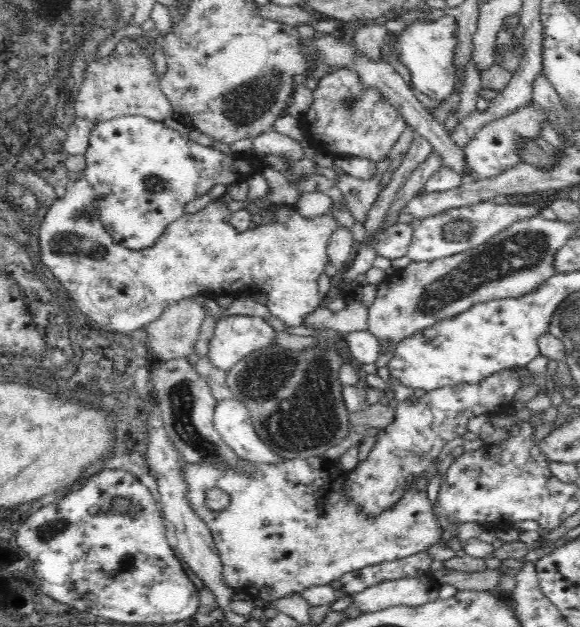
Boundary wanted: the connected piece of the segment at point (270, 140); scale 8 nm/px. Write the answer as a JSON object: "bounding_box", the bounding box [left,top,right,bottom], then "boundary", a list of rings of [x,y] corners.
{"bounding_box":[252,131,305,163],"boundary":[[[271,131],[252,139],[253,153],[261,153],[263,158],[269,155],[282,157],[287,155],[288,163],[299,162],[301,158],[305,158],[303,148],[299,141],[286,136],[285,134],[278,134]]]}

